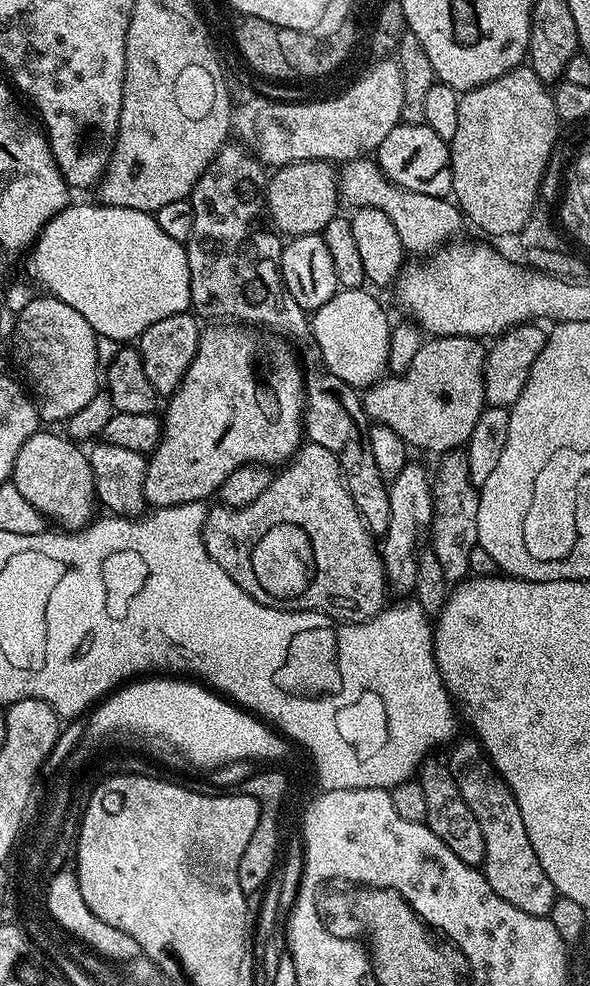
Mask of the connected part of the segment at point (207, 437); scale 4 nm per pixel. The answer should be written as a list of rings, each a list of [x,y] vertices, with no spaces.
[[[220,322],[215,326],[205,327],[200,334],[198,342],[198,350],[194,354],[194,362],[190,362],[190,366],[186,370],[186,374],[182,378],[180,385],[173,390],[171,396],[167,397],[166,404],[168,409],[162,412],[162,431],[160,441],[156,444],[156,448],[147,457],[146,478],[144,479],[144,499],[153,509],[169,508],[170,506],[178,506],[186,502],[194,502],[195,500],[207,501],[208,495],[219,493],[222,482],[226,482],[226,478],[230,478],[230,474],[234,470],[238,470],[243,464],[258,464],[261,466],[283,465],[285,462],[291,461],[295,457],[298,449],[302,444],[302,433],[304,430],[304,375],[301,365],[298,363],[298,356],[295,351],[287,343],[276,342],[276,345],[268,352],[268,369],[264,372],[264,380],[256,373],[256,359],[260,356],[264,344],[255,336],[253,329],[248,326],[237,326],[232,322]]]

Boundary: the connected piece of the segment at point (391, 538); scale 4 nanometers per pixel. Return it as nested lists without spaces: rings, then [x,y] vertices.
[[[409,462],[398,474],[398,478],[390,481],[390,522],[388,533],[382,537],[378,551],[384,563],[384,578],[389,589],[396,592],[411,593],[416,586],[416,561],[418,549],[421,547],[420,535],[432,523],[432,480],[430,472],[416,462]]]

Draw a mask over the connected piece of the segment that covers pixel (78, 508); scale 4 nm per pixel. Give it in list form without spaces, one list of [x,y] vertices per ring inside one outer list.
[[[36,432],[18,450],[18,458],[12,463],[10,482],[18,486],[18,494],[30,502],[53,525],[64,530],[79,530],[91,524],[92,511],[98,508],[94,474],[85,449],[63,435],[55,436],[52,432]]]

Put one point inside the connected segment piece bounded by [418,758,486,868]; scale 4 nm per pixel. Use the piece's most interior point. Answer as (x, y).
(447, 816)

